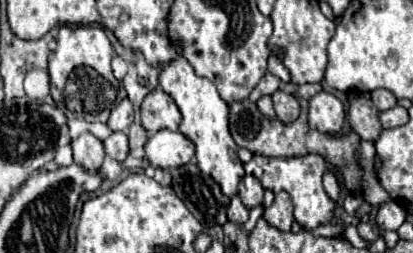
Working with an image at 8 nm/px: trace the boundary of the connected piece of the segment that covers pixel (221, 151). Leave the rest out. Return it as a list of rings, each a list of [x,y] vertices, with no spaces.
[[[177,57],[175,61],[171,61],[161,69],[159,85],[165,93],[171,95],[171,99],[175,101],[175,105],[183,115],[179,131],[195,143],[199,169],[211,175],[221,185],[221,191],[227,197],[237,195],[237,185],[243,179],[245,171],[241,159],[237,157],[237,145],[229,133],[229,117],[227,117],[229,105],[219,97],[215,85],[209,79],[195,75],[193,67],[183,57]]]

